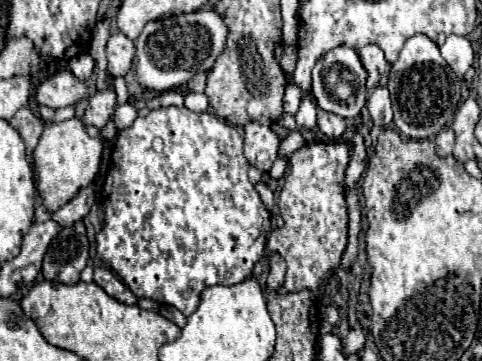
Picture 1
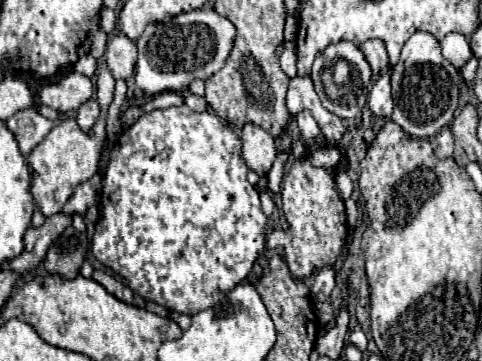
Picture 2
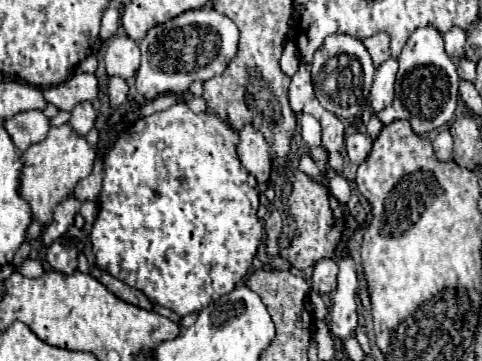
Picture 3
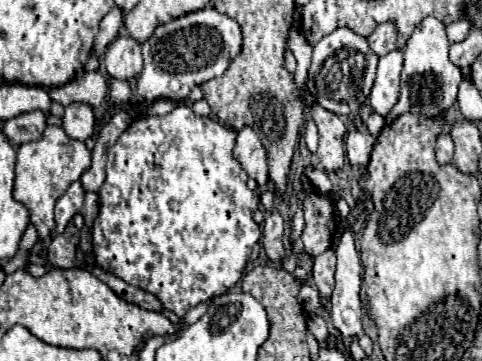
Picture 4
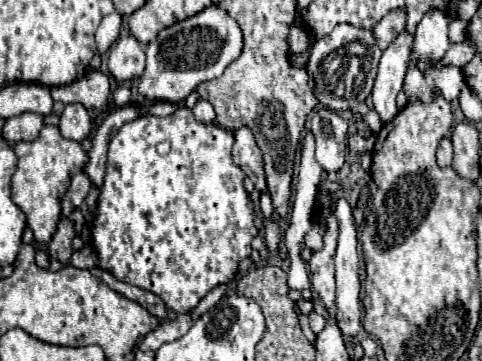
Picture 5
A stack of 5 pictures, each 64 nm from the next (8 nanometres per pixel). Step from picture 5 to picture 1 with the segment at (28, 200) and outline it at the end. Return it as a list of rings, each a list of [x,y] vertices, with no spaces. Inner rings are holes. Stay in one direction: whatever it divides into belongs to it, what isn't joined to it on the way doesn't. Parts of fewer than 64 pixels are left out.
[[[80,118],[50,122],[44,128],[40,142],[34,150],[34,166],[36,166],[36,178],[38,178],[36,180],[38,194],[50,212],[56,212],[60,206],[68,204],[68,200],[72,200],[72,196],[76,196],[80,188],[86,188],[92,184],[100,168],[102,148],[103,141],[100,138],[90,138]]]

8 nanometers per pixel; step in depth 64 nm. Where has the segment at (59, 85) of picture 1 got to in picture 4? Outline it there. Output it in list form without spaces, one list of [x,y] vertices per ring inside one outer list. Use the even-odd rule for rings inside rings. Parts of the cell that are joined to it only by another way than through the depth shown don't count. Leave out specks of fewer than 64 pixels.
[[[80,72],[68,84],[50,88],[48,96],[50,100],[62,106],[68,106],[74,102],[98,106],[106,96],[106,80],[98,72]]]

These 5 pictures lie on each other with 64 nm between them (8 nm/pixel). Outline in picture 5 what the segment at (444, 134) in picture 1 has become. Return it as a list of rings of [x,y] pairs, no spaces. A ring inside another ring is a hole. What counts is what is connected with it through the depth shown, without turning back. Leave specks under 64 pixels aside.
[[[450,138],[440,140],[440,146],[436,150],[436,160],[438,160],[440,168],[450,166],[450,162],[452,162],[452,142],[450,142]]]

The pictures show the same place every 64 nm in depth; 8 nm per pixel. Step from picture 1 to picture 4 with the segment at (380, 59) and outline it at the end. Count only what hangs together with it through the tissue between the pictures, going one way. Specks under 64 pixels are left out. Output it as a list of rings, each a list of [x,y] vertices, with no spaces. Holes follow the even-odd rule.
[[[390,22],[380,24],[370,36],[368,36],[368,44],[372,48],[372,52],[376,52],[376,56],[386,56],[396,42],[396,26]]]

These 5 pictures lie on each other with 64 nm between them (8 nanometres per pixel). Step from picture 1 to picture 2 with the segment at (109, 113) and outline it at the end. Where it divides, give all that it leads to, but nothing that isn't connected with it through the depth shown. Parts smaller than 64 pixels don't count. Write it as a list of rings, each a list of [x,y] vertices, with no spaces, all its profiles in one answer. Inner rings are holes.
[[[92,98],[92,100],[88,100],[86,104],[80,106],[78,116],[76,116],[76,122],[80,124],[80,128],[84,132],[88,132],[94,126],[94,122],[98,120],[98,116],[100,116],[100,104],[98,104],[96,98]]]

